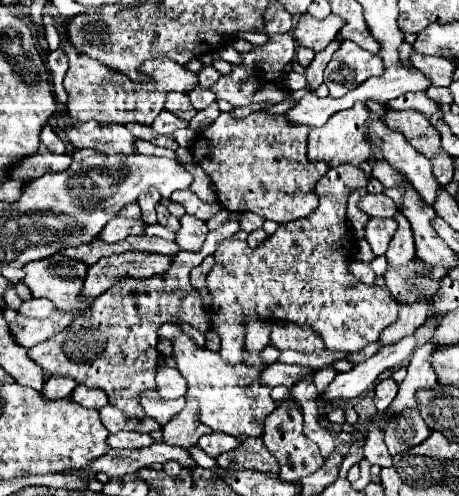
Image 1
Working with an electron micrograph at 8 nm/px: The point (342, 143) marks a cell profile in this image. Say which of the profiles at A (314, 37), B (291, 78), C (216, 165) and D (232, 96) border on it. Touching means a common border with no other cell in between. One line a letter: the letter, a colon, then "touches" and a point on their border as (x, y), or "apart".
A: apart
B: apart
C: touches (306, 152)
D: apart

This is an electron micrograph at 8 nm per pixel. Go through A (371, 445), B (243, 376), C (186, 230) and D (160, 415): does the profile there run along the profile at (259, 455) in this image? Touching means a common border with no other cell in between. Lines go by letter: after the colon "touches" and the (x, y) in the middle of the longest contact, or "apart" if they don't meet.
A: apart
B: touches (250, 438)
C: apart
D: apart

